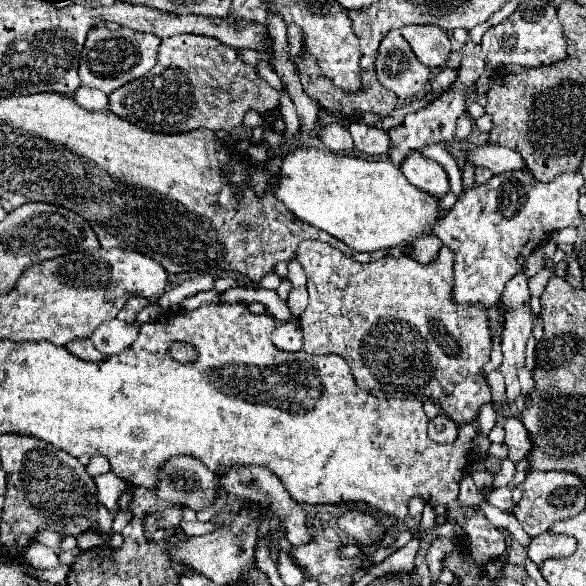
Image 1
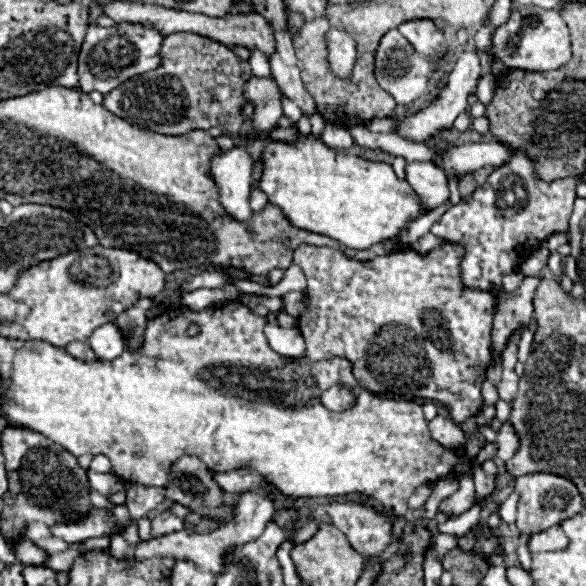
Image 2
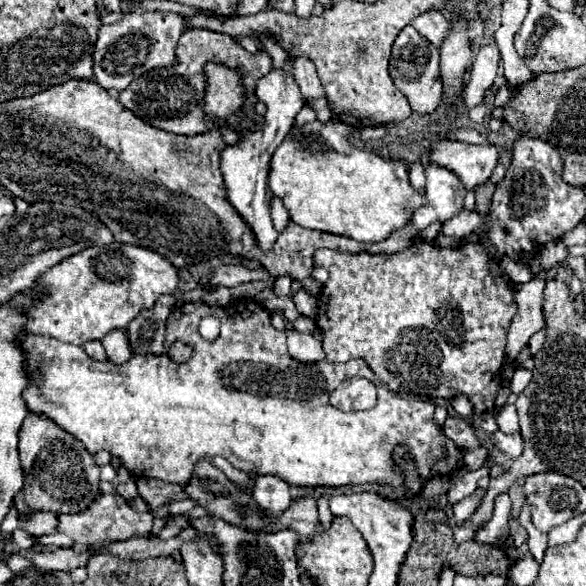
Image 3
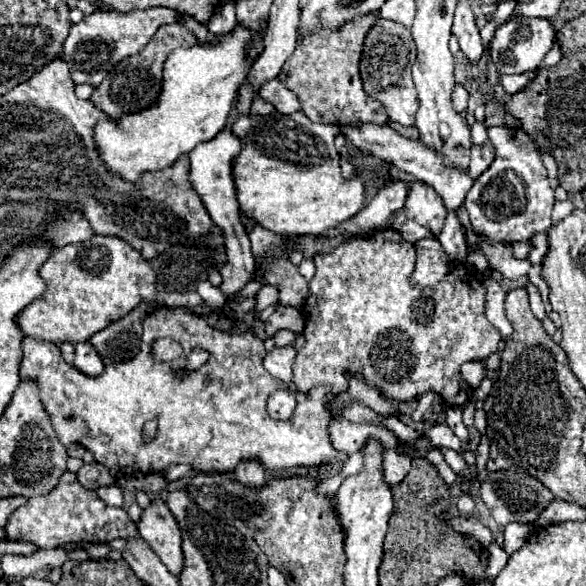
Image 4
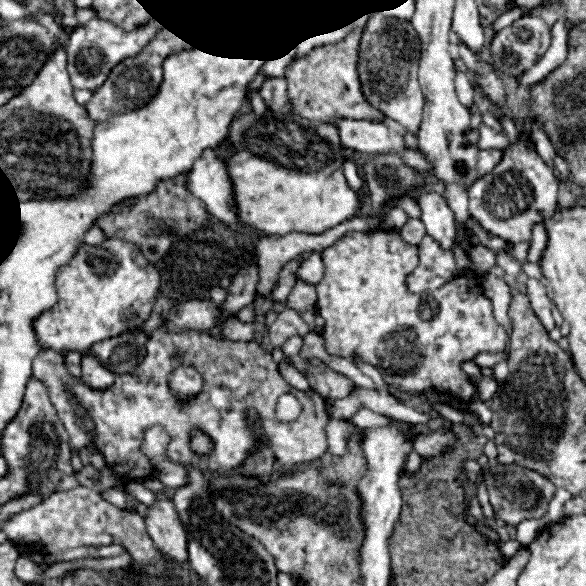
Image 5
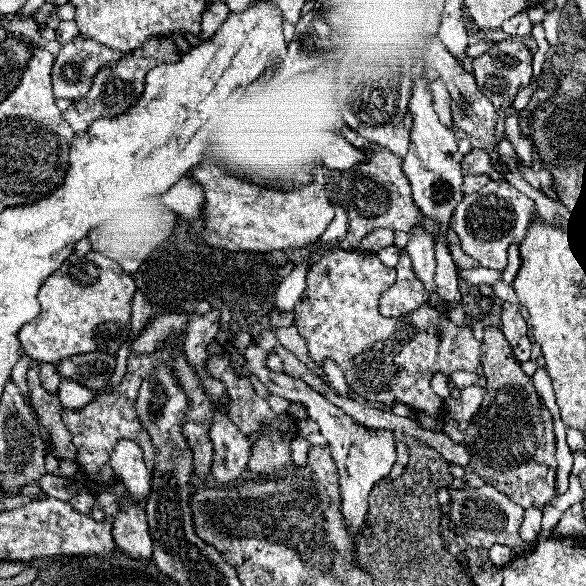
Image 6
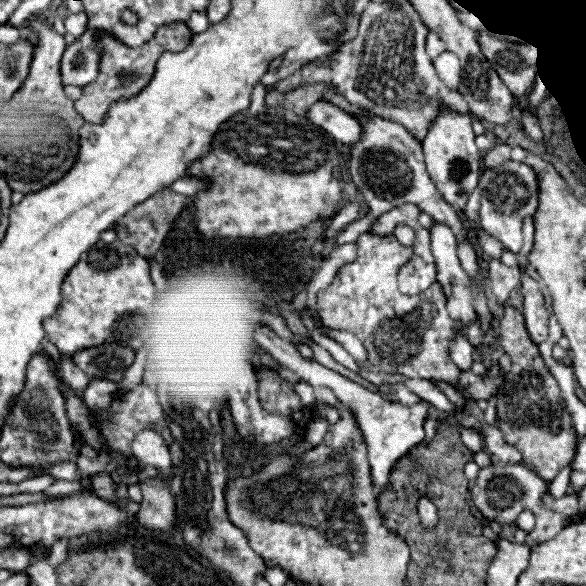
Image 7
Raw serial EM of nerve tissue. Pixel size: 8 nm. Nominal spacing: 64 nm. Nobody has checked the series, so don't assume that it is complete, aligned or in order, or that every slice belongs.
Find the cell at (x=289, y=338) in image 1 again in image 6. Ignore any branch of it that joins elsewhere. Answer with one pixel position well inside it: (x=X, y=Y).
(x=277, y=404)

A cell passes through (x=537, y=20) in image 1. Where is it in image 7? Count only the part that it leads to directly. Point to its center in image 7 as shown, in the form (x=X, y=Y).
(x=513, y=43)

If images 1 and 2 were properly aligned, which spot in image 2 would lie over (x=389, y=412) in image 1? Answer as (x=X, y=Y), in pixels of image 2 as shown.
(x=389, y=412)

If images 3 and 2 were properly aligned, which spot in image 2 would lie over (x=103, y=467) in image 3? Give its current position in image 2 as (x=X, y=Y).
(x=88, y=470)

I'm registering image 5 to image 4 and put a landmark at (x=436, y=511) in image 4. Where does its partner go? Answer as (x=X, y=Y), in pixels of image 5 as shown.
(x=447, y=511)

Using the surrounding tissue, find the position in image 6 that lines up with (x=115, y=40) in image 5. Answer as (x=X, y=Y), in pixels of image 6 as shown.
(x=103, y=52)

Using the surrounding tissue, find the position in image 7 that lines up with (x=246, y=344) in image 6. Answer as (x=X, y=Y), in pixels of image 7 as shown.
(x=268, y=327)

